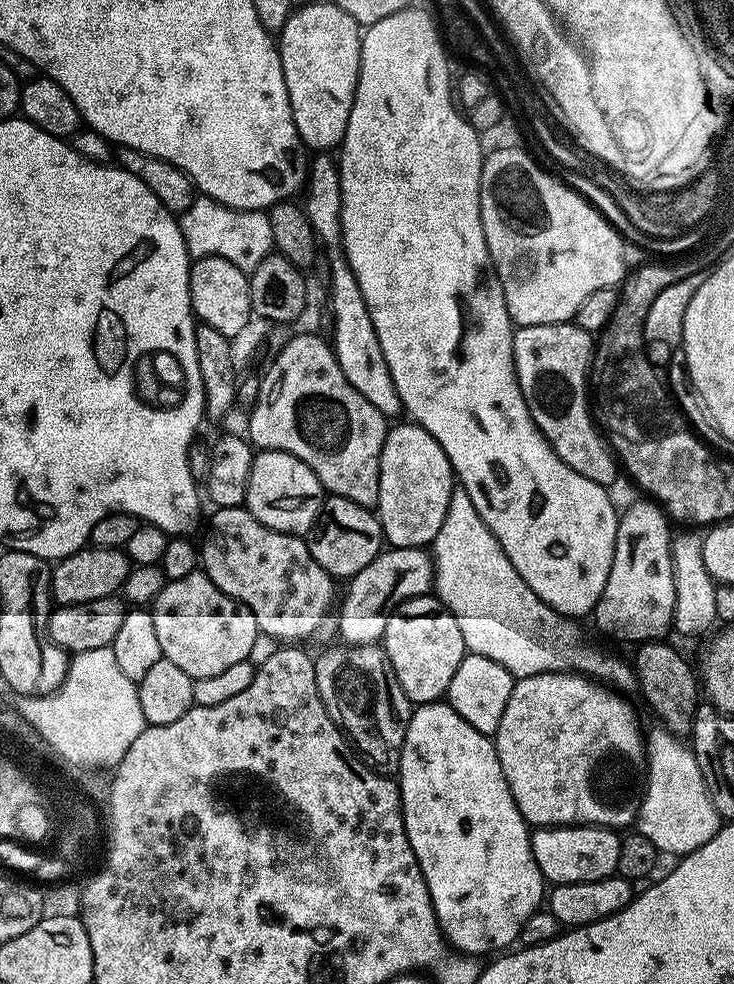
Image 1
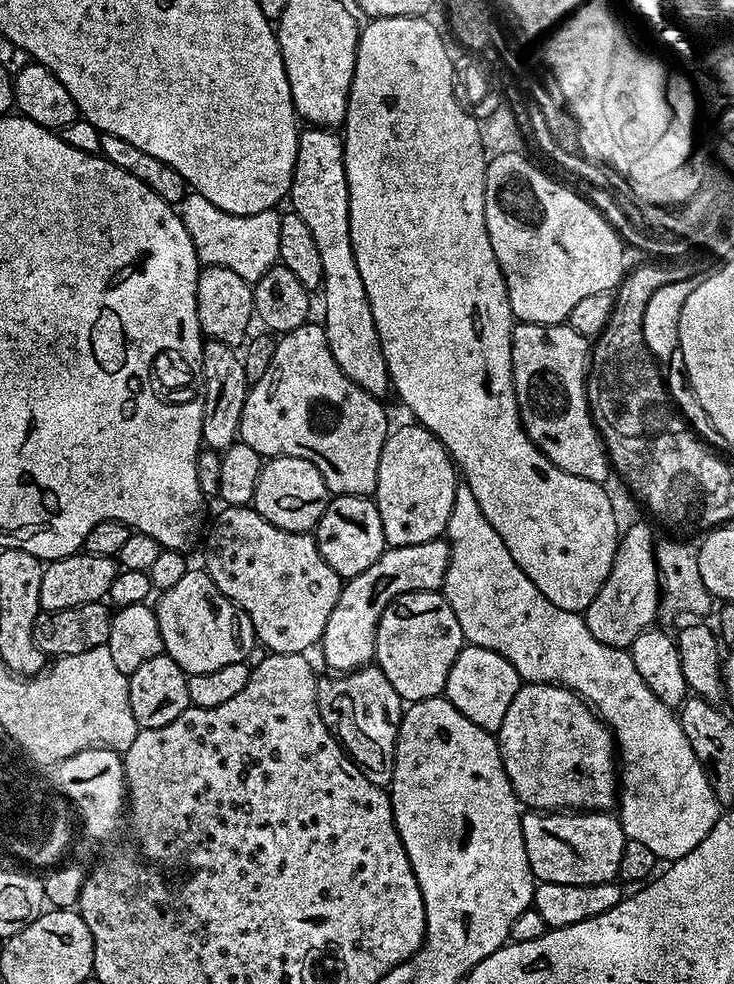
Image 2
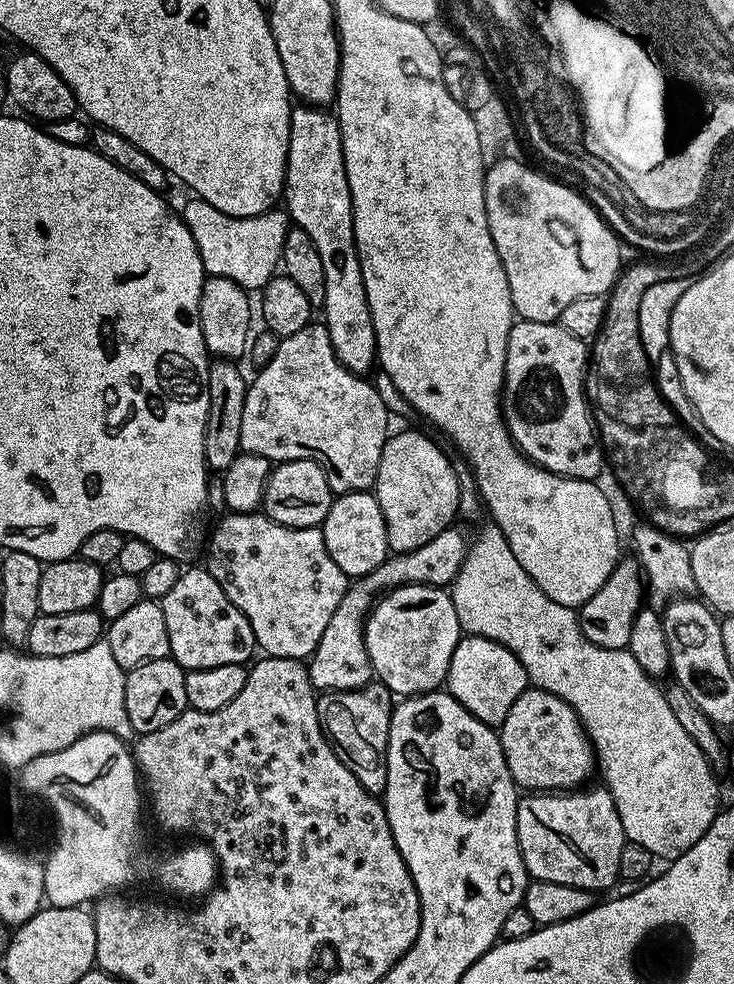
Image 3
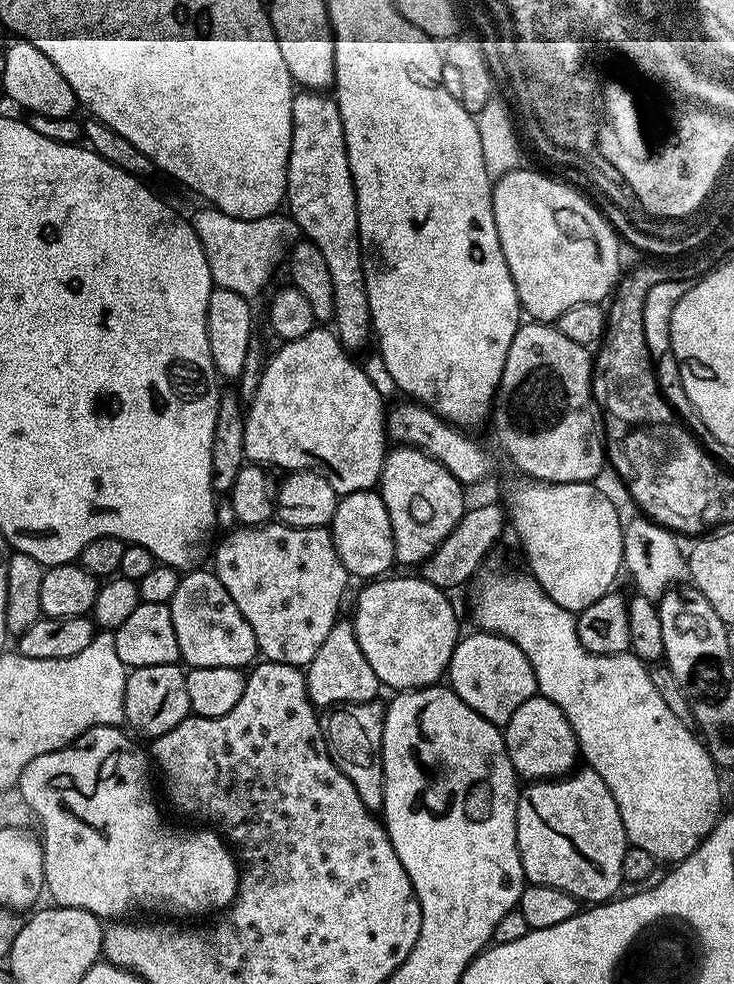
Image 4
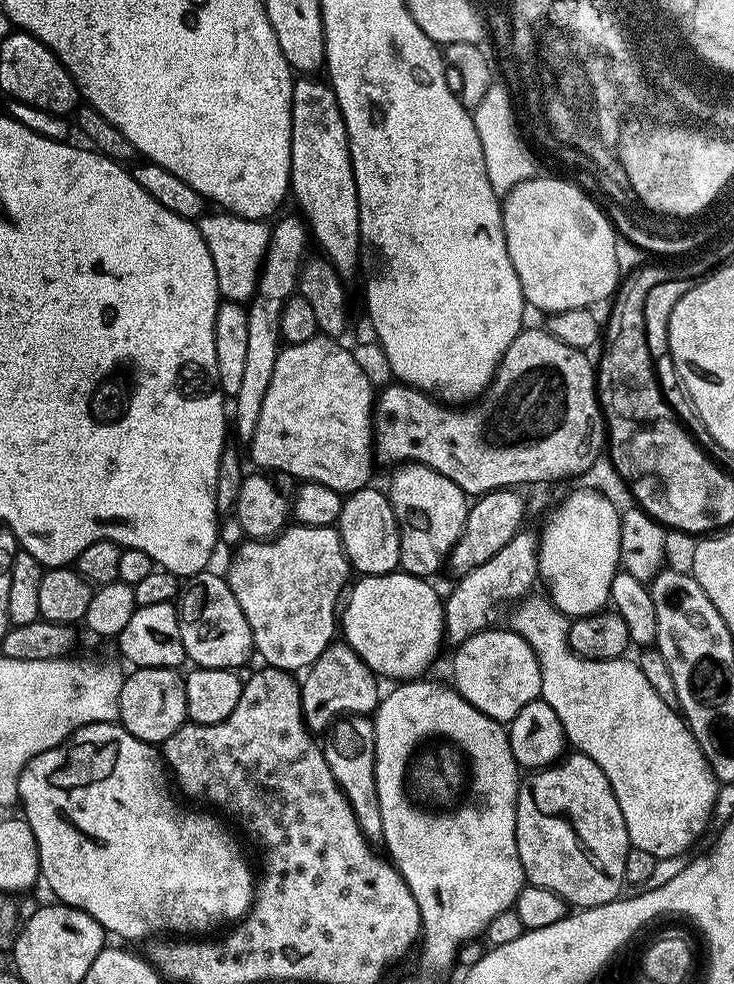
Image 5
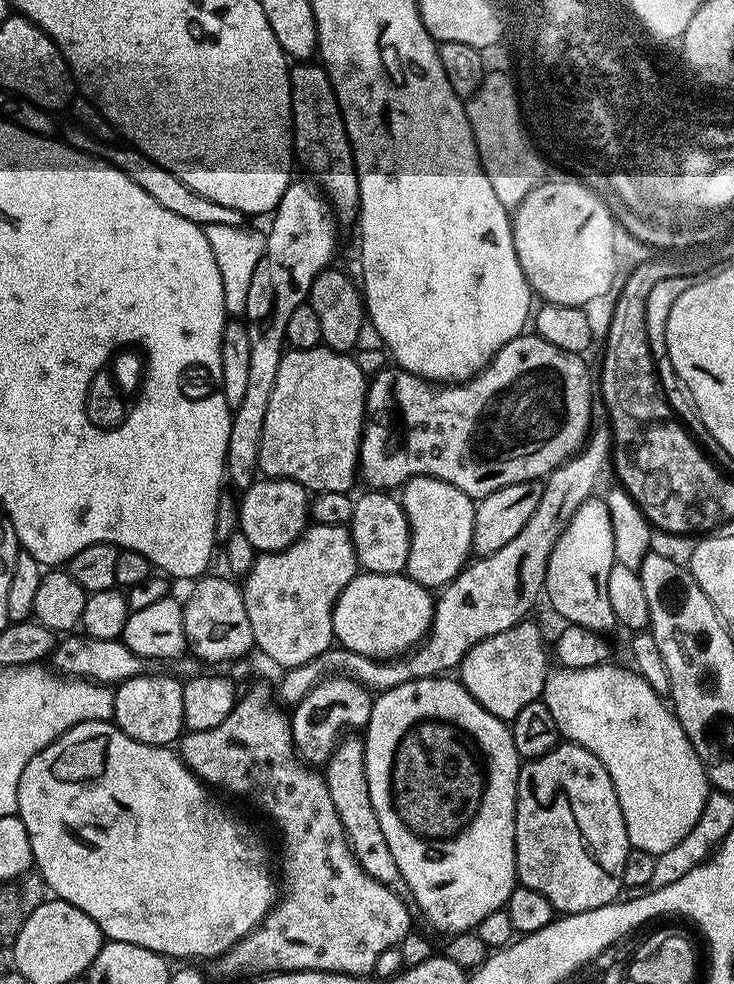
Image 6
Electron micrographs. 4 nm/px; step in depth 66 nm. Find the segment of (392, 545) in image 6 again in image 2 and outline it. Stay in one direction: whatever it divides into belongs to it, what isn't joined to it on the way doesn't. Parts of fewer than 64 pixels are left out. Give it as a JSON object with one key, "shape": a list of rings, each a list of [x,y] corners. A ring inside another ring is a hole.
{"shape":[[[333,495],[322,518],[316,523],[314,535],[322,558],[326,558],[330,570],[337,572],[341,578],[357,576],[362,574],[362,570],[374,566],[386,547],[378,506],[375,499],[367,496]]]}

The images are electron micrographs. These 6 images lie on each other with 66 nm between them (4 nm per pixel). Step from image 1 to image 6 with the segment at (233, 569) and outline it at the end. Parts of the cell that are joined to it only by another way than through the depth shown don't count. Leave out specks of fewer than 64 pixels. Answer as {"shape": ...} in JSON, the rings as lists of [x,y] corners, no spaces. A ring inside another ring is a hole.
{"shape":[[[313,523],[304,529],[284,552],[265,552],[257,555],[248,575],[243,577],[242,591],[246,602],[246,618],[250,618],[253,645],[280,670],[297,668],[318,658],[333,647],[332,611],[342,590],[358,575],[356,551],[351,531],[345,525]]]}

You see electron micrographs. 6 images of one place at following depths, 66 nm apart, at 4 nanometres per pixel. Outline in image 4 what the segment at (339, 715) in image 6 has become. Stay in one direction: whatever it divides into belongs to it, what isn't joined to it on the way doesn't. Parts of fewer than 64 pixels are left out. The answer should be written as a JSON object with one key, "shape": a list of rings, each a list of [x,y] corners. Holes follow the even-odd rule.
{"shape":[[[344,618],[337,619],[330,634],[326,634],[326,642],[318,646],[318,654],[314,654],[314,658],[306,665],[304,681],[310,702],[320,710],[331,710],[342,704],[370,702],[382,692],[378,674],[370,670],[370,662],[366,662],[366,654],[362,654],[362,646],[358,646],[352,625]]]}

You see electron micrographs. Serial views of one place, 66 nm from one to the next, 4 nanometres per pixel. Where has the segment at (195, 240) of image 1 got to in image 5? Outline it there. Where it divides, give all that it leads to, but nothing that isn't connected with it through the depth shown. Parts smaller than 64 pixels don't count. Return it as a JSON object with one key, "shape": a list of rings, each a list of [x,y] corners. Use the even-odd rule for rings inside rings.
{"shape":[[[223,210],[214,211],[201,216],[198,227],[210,250],[210,258],[214,258],[218,290],[225,301],[247,305],[260,277],[260,268],[272,240],[272,229],[262,220],[248,220],[245,216],[234,216]]]}

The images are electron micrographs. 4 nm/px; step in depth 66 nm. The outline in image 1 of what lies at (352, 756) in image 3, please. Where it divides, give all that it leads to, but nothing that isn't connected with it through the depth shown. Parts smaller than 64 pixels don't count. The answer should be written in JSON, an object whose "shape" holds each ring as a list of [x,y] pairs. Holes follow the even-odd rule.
{"shape":[[[379,643],[337,645],[315,657],[318,694],[353,749],[371,767],[385,774],[395,773],[414,705],[406,698],[406,690],[398,686],[394,666],[390,666],[390,658]]]}

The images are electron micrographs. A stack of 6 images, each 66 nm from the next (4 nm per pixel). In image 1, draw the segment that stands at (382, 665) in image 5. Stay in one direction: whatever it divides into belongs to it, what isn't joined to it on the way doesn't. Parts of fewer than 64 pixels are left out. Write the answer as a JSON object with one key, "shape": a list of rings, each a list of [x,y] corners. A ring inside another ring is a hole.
{"shape":[[[435,595],[413,596],[412,599],[398,605],[388,615],[386,630],[382,637],[384,653],[390,658],[390,666],[394,666],[394,674],[398,678],[398,686],[406,690],[406,698],[413,705],[435,704],[447,693],[451,678],[458,670],[459,664],[466,655],[462,642],[462,630],[458,630],[458,622],[454,614]]]}

